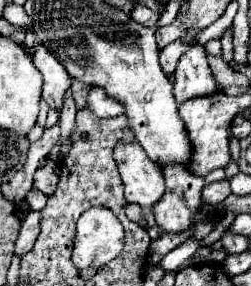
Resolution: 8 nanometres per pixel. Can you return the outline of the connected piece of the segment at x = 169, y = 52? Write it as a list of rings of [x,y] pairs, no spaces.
[[[176,40],[174,44],[168,44],[166,48],[160,50],[160,66],[166,74],[172,74],[176,70],[176,62],[180,58],[180,54],[186,50],[186,40]]]

